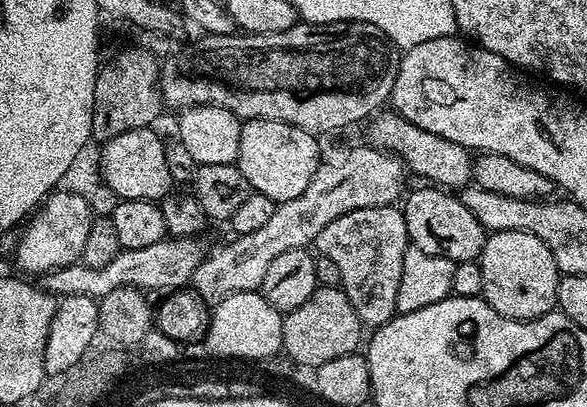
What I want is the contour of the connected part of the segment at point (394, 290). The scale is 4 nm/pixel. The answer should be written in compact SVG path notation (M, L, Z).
M397 205L364 207L343 213L343 217L335 217L335 221L319 233L315 244L320 254L335 261L341 278L340 288L347 301L351 301L361 324L369 329L387 325L387 321L398 314L399 277L403 277L403 257L409 246L405 212Z

